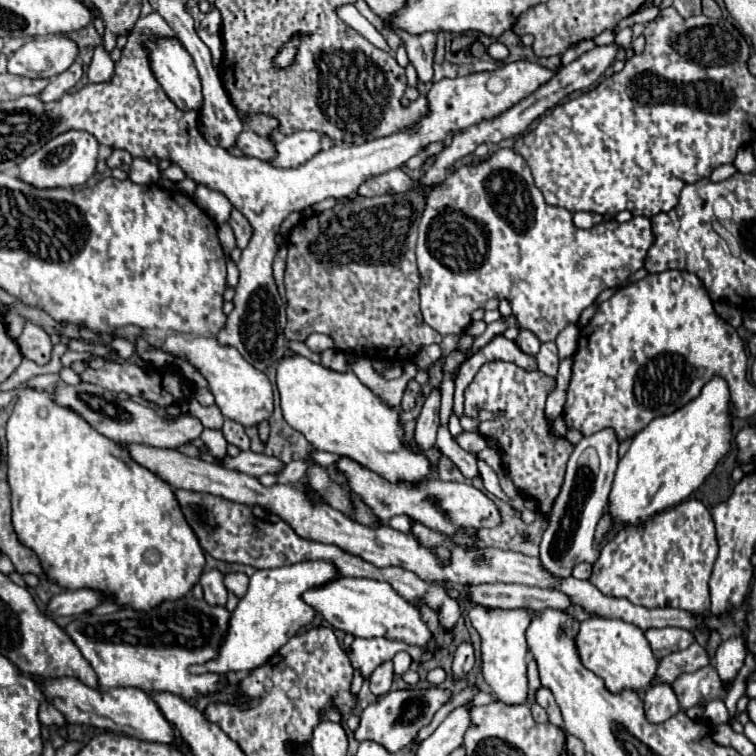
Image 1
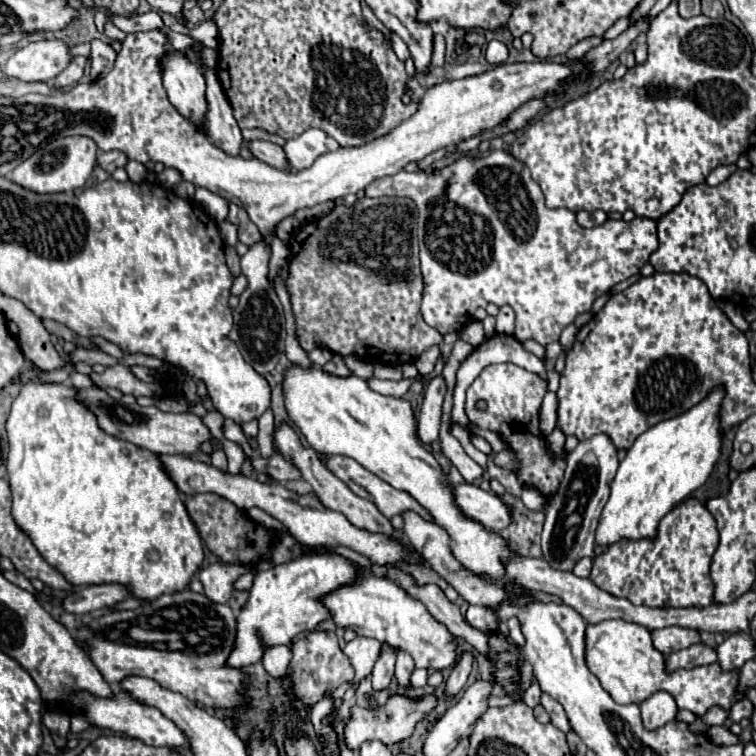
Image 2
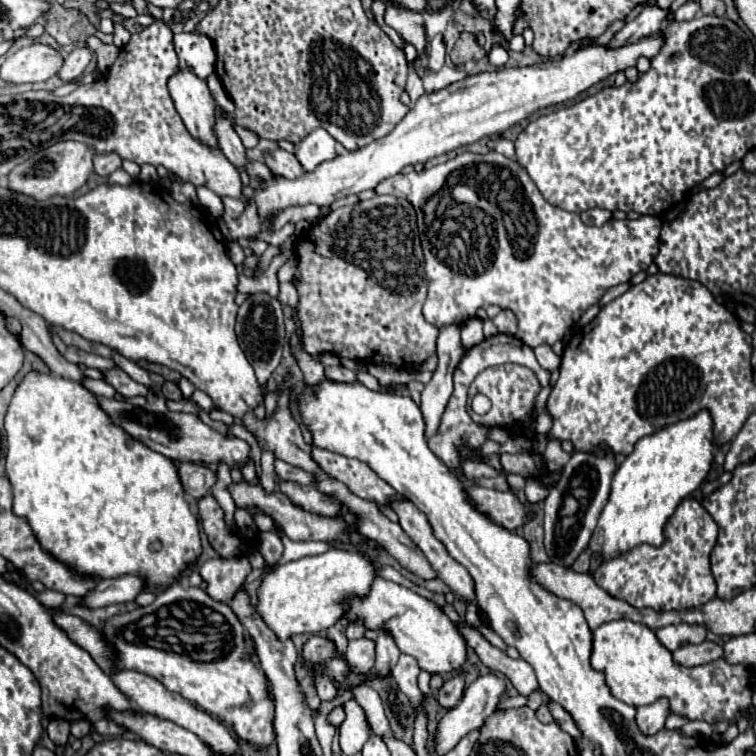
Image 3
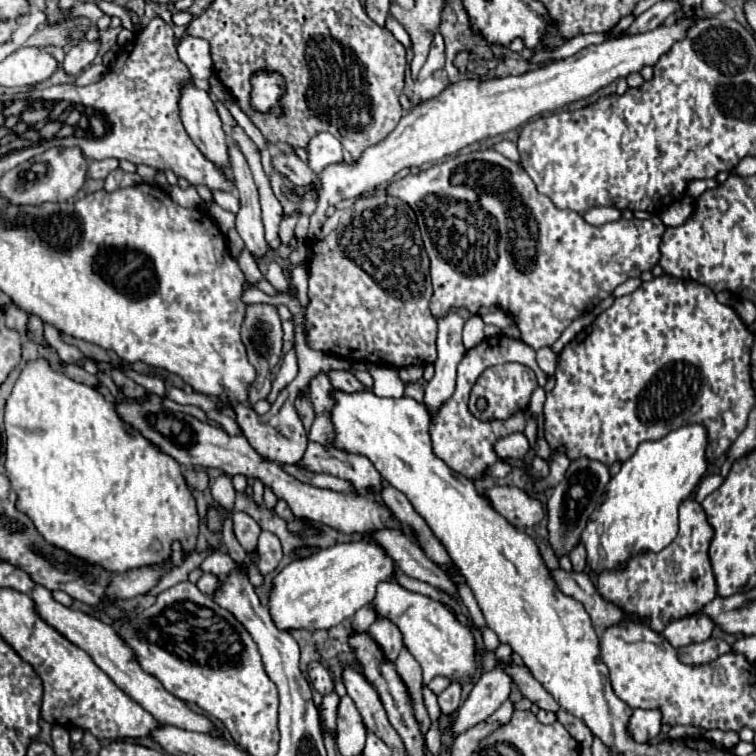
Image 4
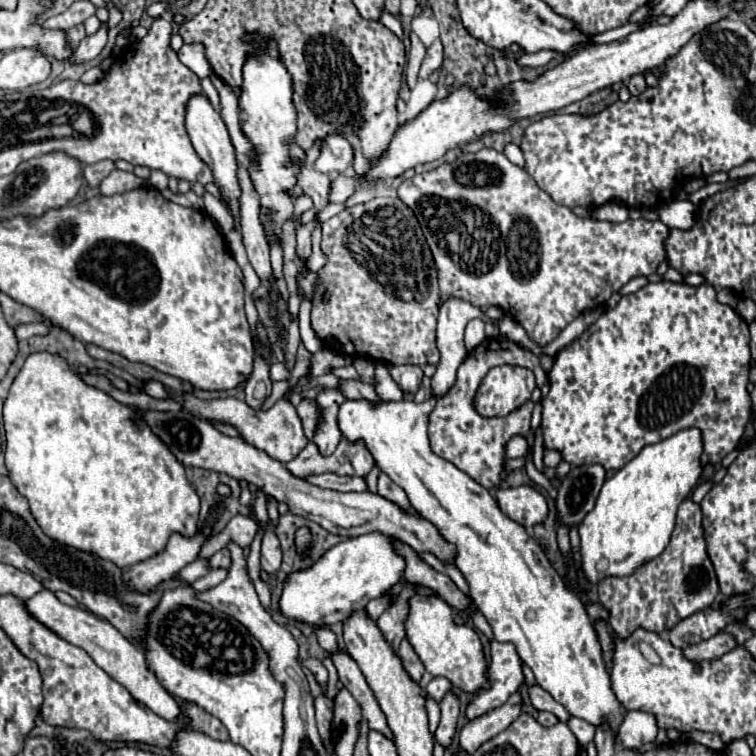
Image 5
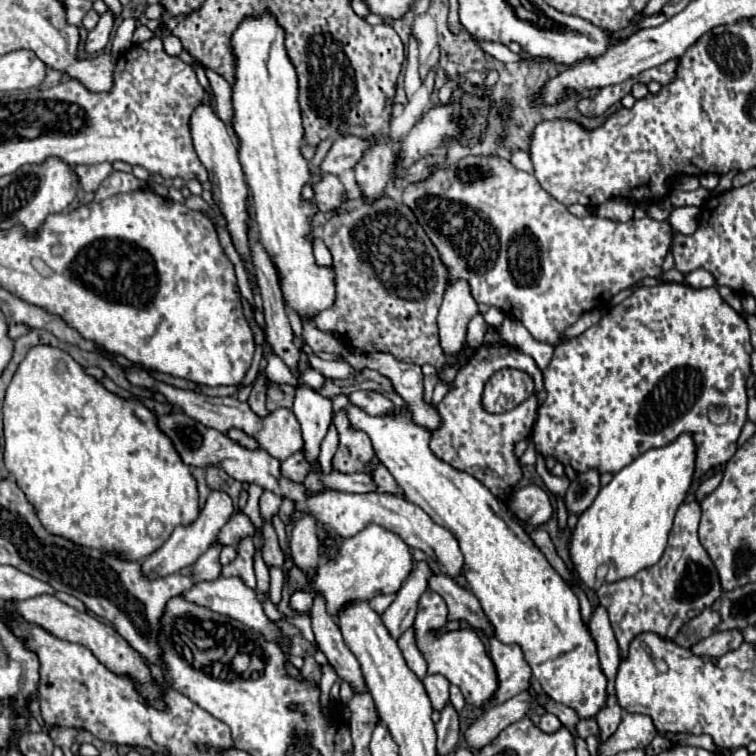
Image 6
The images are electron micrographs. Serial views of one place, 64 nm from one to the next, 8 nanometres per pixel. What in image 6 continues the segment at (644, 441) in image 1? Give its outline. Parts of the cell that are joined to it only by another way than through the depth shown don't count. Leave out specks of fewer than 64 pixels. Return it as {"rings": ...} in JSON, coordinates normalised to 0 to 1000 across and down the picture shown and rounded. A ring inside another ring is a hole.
{"rings":[[[899,574],[892,585],[876,593],[860,593],[849,603],[844,603],[836,614],[823,619],[812,632],[794,646],[786,667],[765,685],[765,696],[754,709],[754,735],[762,749],[765,765],[783,780],[791,780],[796,770],[815,770],[823,765],[839,762],[844,754],[865,749],[878,733],[884,706],[889,701],[892,680],[899,664],[907,659],[915,635],[918,635],[918,614],[921,611],[921,587],[915,574]],[[804,749],[799,767],[791,767],[791,751]]]}

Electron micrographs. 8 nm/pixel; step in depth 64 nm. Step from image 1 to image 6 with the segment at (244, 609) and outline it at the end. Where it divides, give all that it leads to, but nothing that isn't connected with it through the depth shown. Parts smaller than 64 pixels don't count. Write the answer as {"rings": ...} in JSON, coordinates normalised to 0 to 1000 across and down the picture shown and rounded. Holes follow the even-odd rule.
{"rings":[[[487,696],[471,709],[458,712],[442,733],[429,738],[421,746],[418,762],[405,770],[399,780],[386,783],[381,802],[394,812],[410,812],[418,786],[426,786],[431,794],[431,810],[444,817],[463,796],[487,796],[495,788],[526,783],[532,770],[542,762],[545,746],[548,741],[542,725],[532,717],[529,709],[508,701],[505,696]]]}

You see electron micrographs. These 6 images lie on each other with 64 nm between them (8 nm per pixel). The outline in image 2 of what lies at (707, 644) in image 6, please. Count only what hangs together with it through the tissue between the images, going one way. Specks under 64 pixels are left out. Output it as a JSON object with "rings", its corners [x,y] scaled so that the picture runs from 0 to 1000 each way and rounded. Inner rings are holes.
{"rings":[[[918,852],[905,860],[897,860],[886,868],[881,868],[881,889],[892,889],[897,884],[913,886],[918,881],[934,881],[947,876],[947,860],[937,857],[934,852]]]}

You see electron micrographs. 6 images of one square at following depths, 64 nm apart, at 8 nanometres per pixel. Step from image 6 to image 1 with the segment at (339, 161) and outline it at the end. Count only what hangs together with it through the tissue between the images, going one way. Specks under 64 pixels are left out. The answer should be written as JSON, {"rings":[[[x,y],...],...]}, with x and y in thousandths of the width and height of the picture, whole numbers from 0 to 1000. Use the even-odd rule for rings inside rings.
{"rings":[[[399,172],[394,177],[381,177],[365,188],[365,206],[352,212],[365,222],[392,222],[407,214],[423,201],[423,177],[413,172]]]}

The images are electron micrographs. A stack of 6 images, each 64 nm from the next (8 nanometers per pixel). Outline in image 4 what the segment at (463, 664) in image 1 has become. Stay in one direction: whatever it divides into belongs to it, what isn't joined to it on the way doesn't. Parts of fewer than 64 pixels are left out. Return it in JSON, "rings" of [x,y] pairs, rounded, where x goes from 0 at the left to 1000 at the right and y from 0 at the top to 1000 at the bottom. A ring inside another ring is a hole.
{"rings":[[[598,902],[585,918],[579,918],[579,931],[585,937],[587,944],[601,944],[608,934],[608,918],[611,918],[611,905],[608,902]]]}

